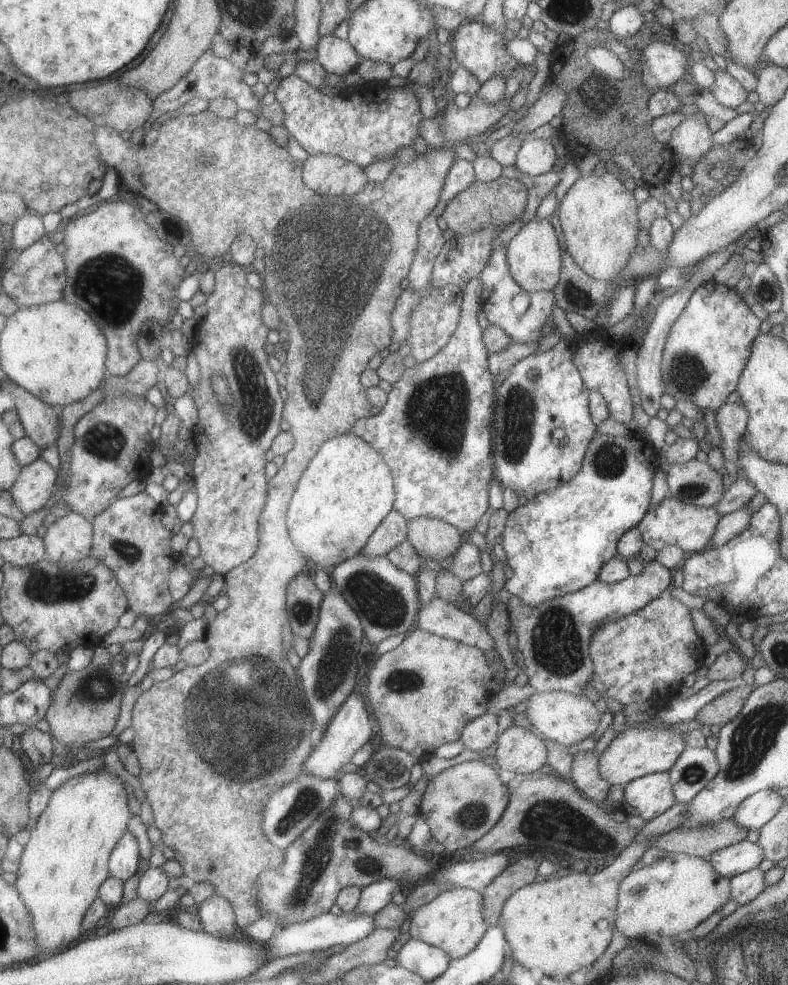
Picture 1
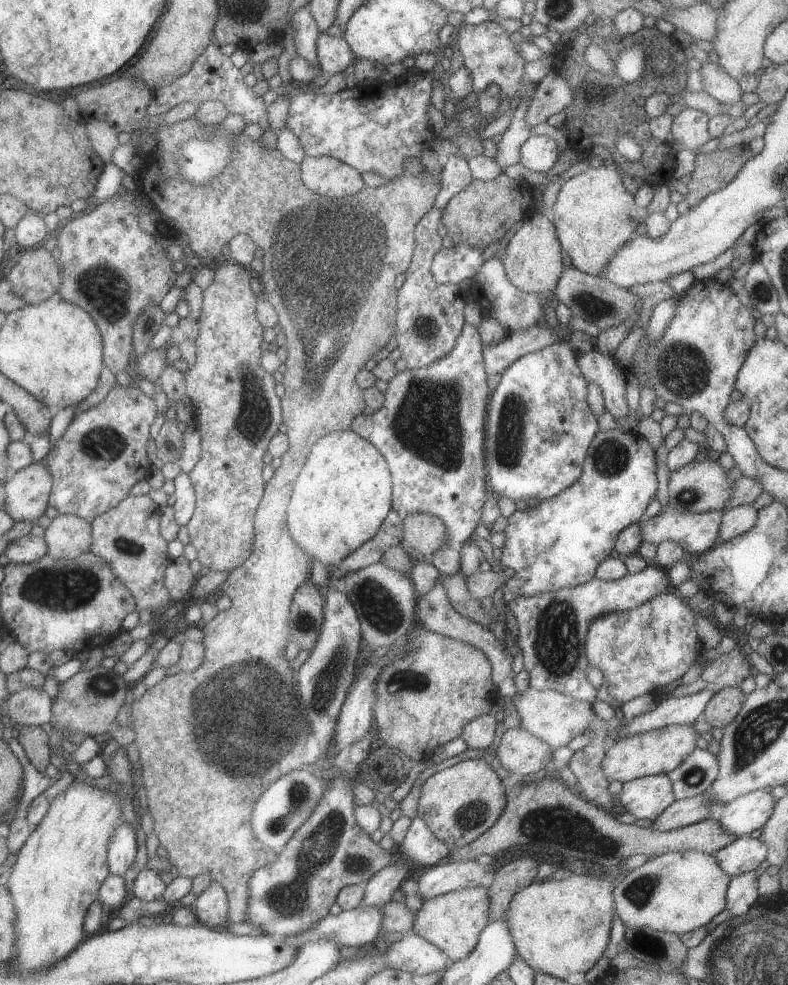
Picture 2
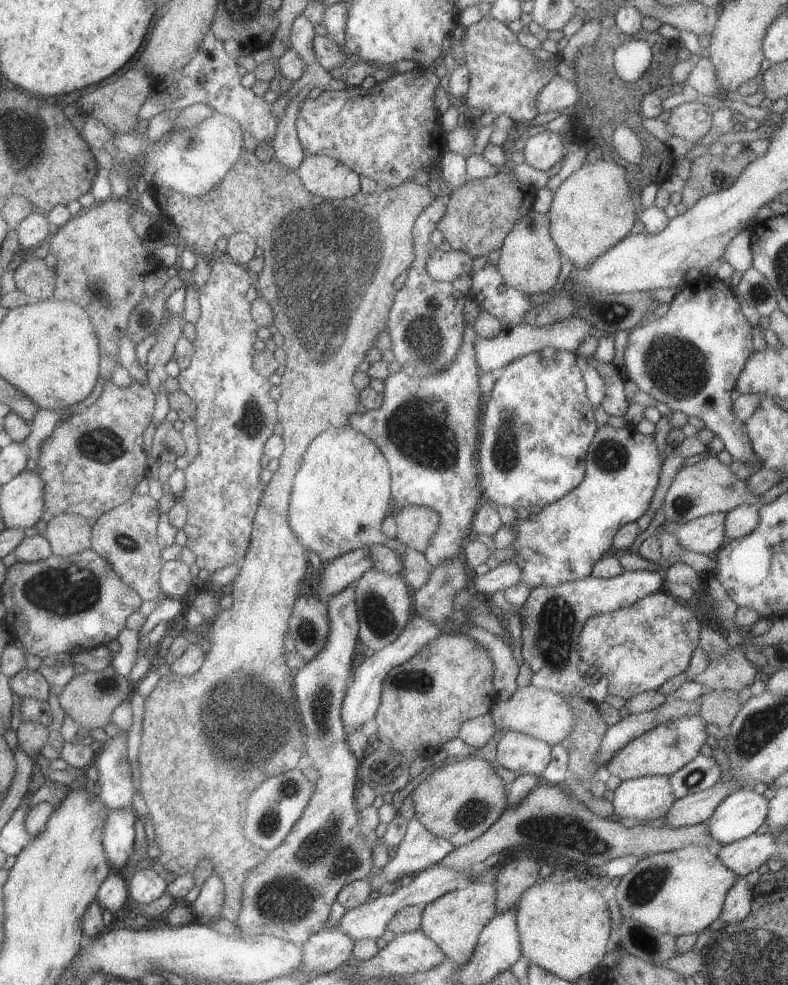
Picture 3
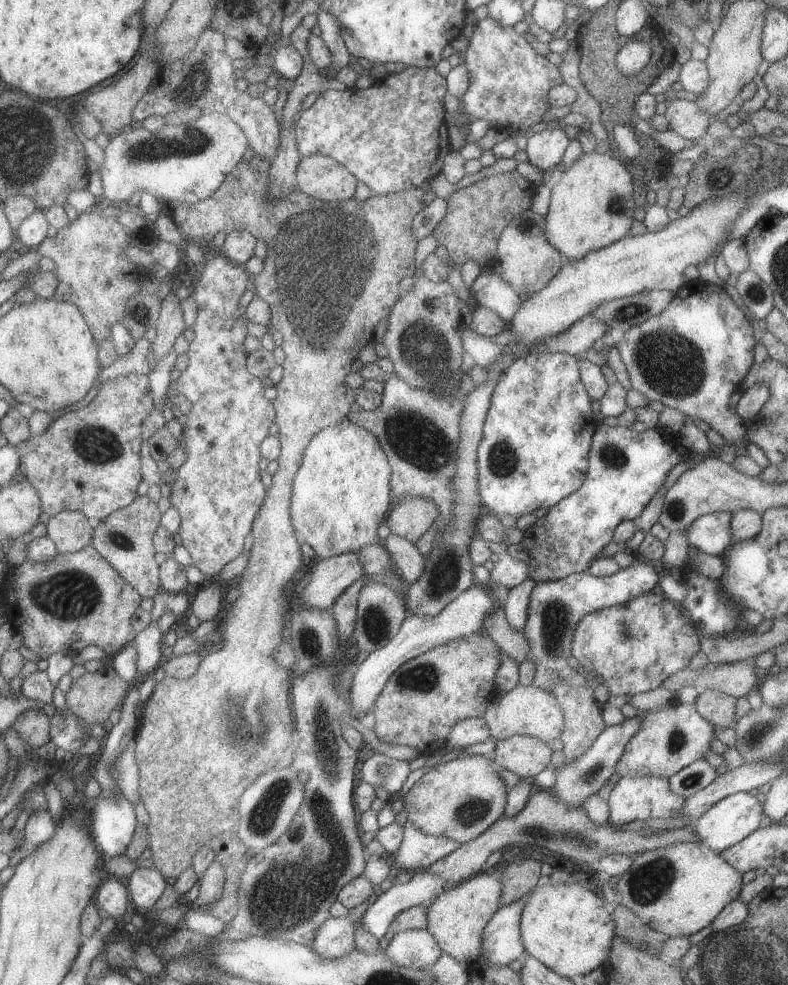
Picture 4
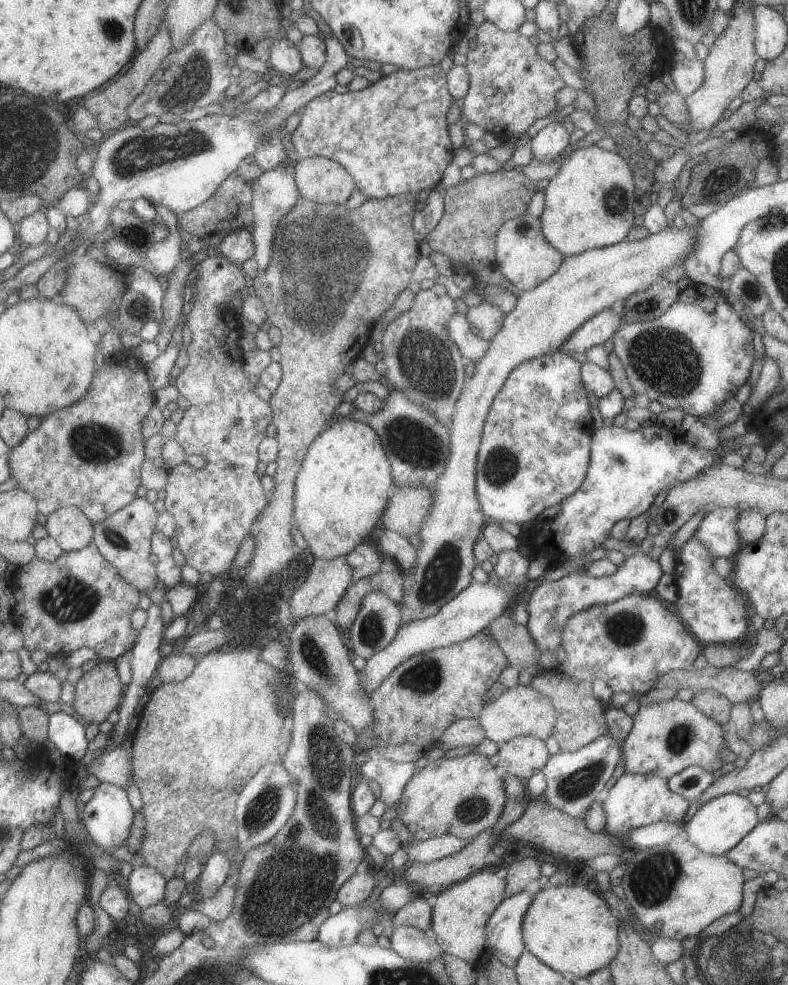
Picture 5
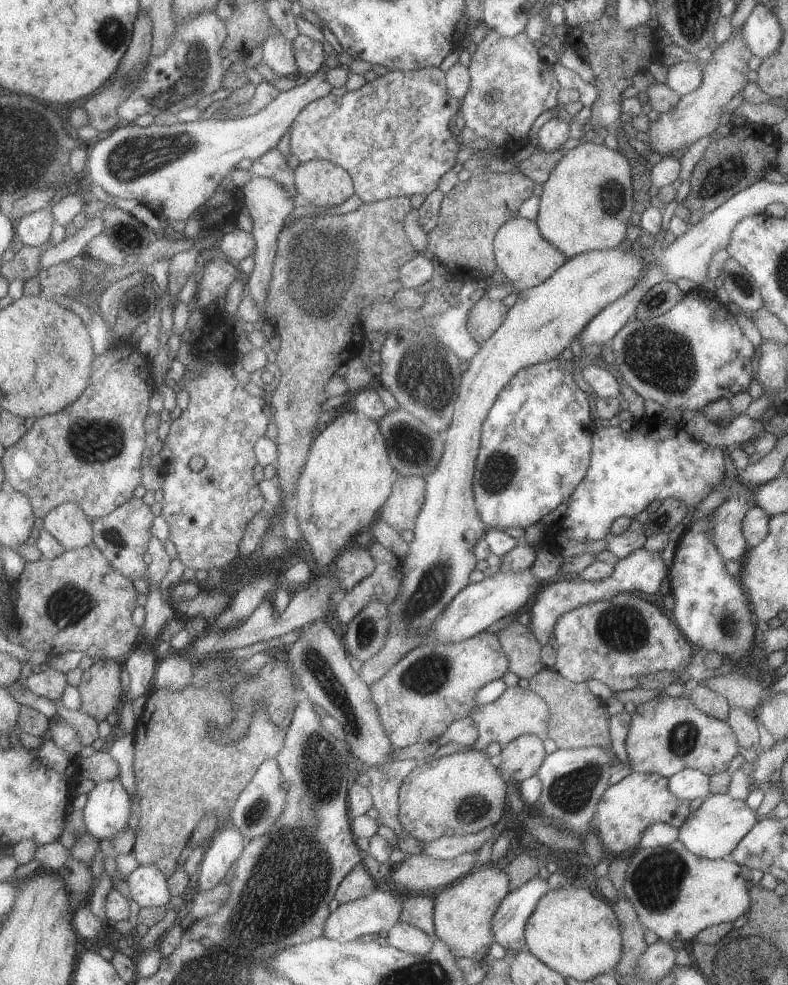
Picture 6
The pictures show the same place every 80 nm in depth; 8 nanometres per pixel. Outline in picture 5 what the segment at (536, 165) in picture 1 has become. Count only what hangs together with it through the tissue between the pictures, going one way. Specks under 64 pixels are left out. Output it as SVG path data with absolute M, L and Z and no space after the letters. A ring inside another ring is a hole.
M560 119L544 126L529 140L535 160L553 160L572 142Z

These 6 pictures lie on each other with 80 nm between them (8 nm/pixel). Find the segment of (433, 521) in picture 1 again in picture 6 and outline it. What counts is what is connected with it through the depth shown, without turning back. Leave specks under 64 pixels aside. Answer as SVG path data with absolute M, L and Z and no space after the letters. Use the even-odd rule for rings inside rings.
M398 474L378 516L397 533L412 530L415 518L423 506L424 495L423 477Z

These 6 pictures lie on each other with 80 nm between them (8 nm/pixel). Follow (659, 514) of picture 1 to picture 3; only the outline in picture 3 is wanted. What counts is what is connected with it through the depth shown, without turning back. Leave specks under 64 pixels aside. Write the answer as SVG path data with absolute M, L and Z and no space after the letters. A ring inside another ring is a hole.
M721 512L704 515L685 524L669 524L664 521L661 528L671 532L684 550L705 555L714 554L727 541L725 514Z

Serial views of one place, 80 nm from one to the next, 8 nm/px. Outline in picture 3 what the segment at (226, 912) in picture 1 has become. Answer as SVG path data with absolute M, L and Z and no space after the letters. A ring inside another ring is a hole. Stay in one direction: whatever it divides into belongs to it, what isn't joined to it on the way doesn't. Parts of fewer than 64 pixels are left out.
M213 872L200 888L197 899L191 904L191 910L196 921L205 924L219 917L224 902L224 885Z

